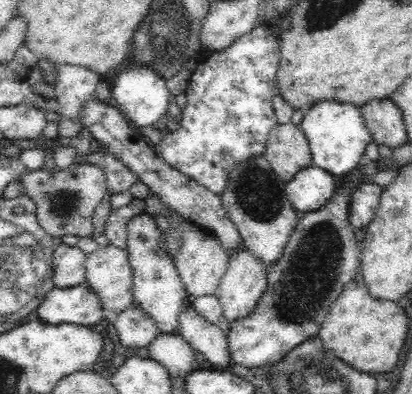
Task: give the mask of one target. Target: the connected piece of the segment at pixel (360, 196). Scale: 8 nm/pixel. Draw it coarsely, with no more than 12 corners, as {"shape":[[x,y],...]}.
{"shape":[[363,182],[350,202],[352,228],[364,230],[379,208],[383,186]]}

